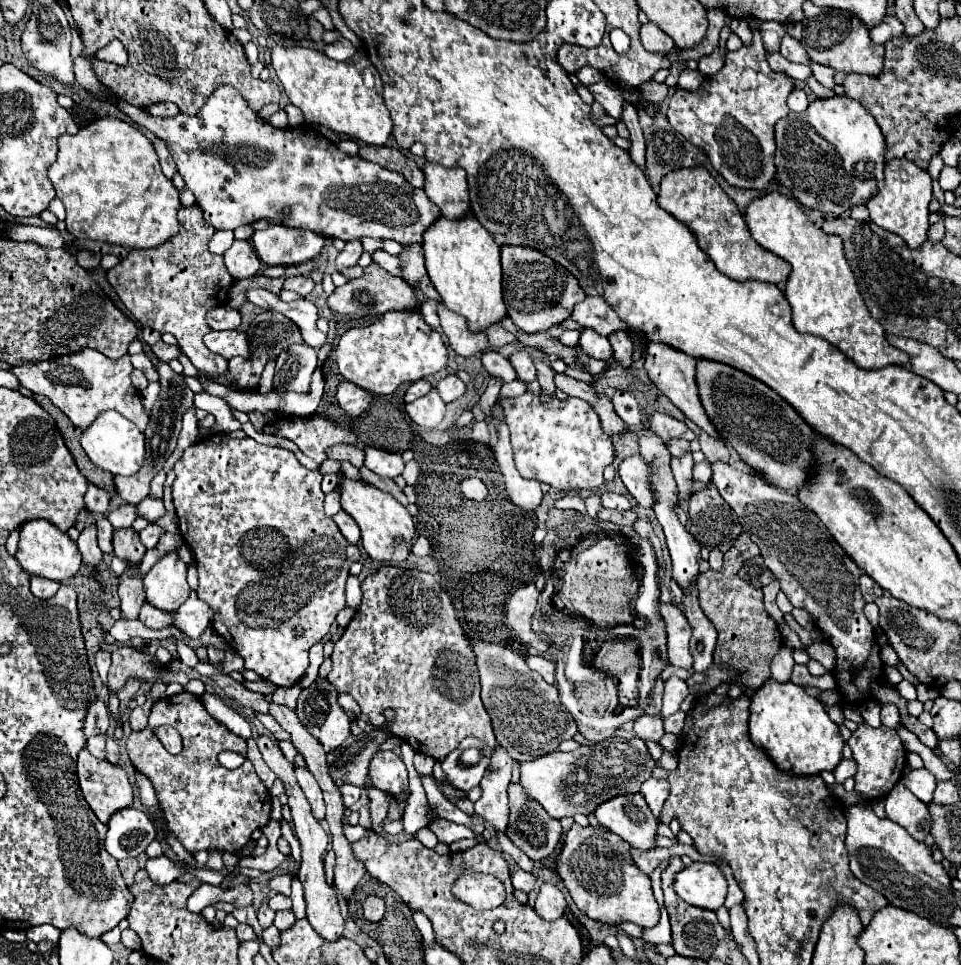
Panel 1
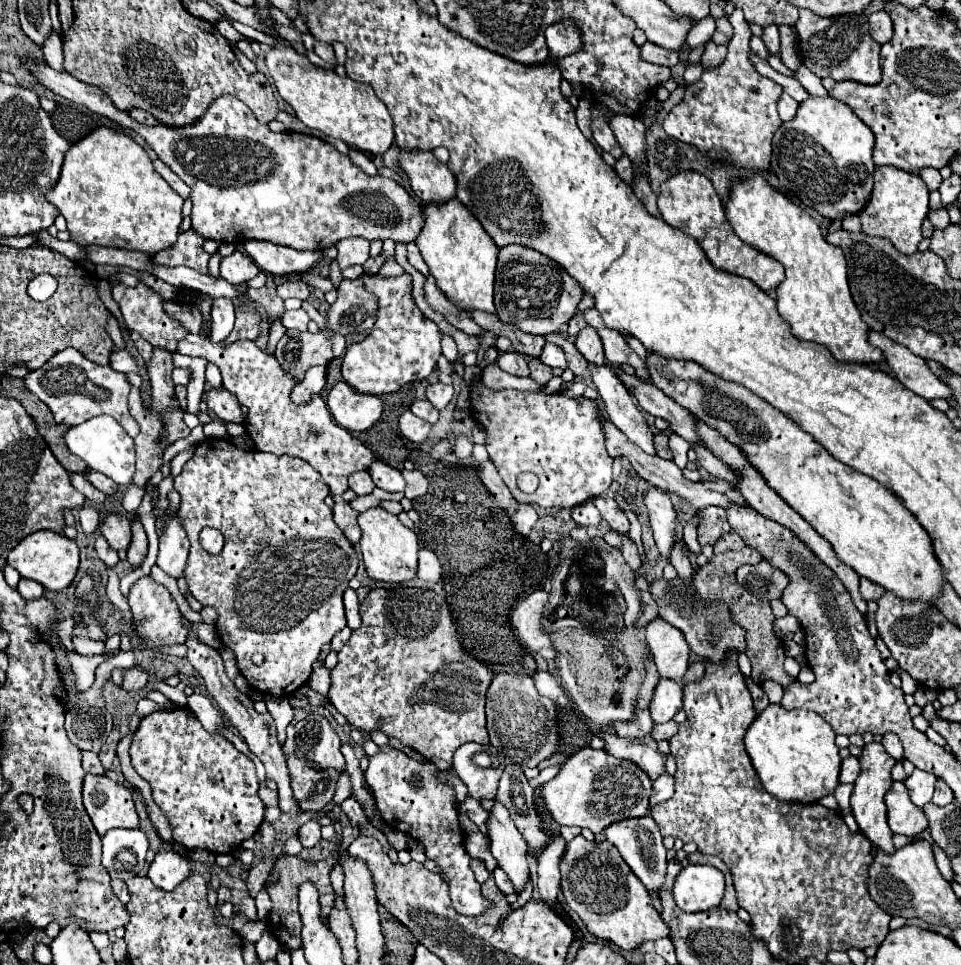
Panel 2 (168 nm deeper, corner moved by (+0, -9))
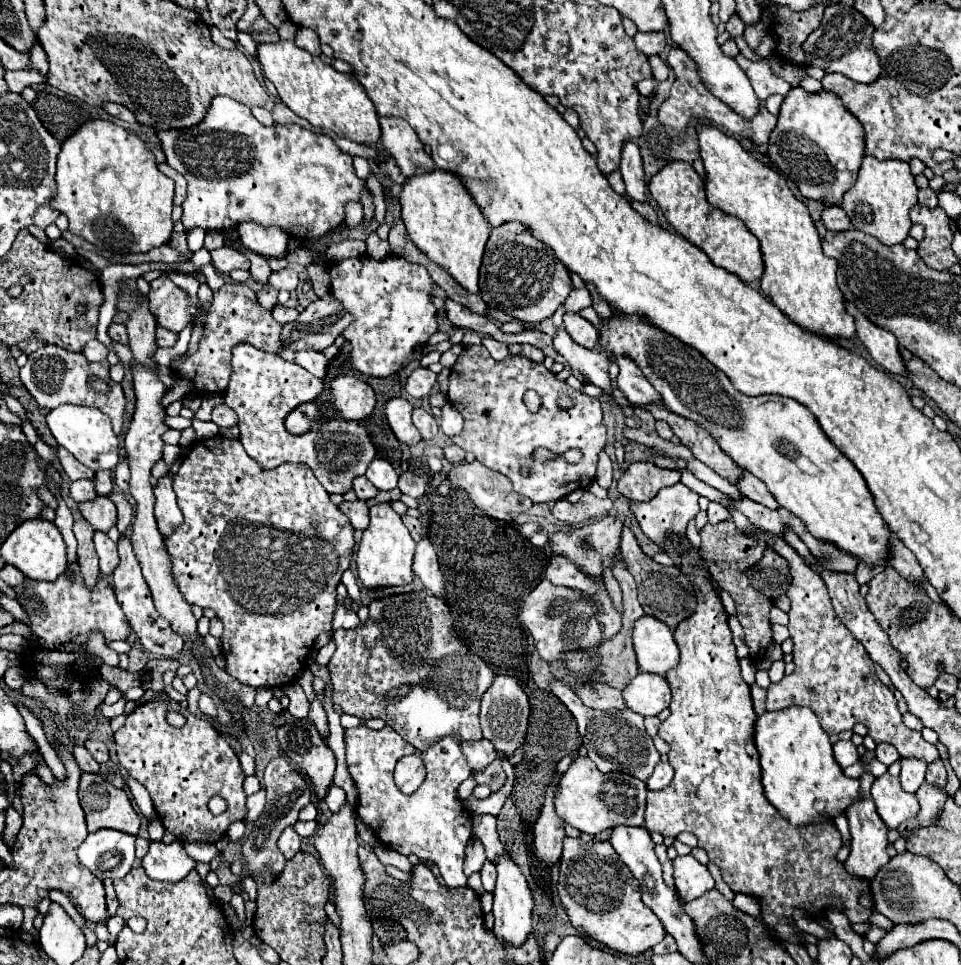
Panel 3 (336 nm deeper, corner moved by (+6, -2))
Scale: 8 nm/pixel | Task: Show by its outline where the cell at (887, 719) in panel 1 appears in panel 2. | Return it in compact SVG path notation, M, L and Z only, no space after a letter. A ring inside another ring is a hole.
M891 731L889 733L885 733L883 735L883 747L885 747L885 751L895 759L895 761L901 761L901 757L903 757L903 747L901 747L901 741L897 739L897 735L893 735Z

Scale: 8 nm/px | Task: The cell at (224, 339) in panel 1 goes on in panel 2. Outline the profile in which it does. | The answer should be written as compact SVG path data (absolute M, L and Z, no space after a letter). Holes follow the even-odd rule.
M187 335L179 343L177 351L191 357L203 357L219 367L225 389L235 393L239 401L249 409L245 427L247 435L255 443L255 449L273 455L293 455L307 461L321 473L331 493L341 495L347 489L347 477L353 471L367 469L375 461L375 455L357 437L333 423L329 407L325 405L321 395L313 395L313 401L309 405L295 407L289 401L289 393L297 385L297 381L285 375L275 357L267 357L253 341L213 343L201 335Z

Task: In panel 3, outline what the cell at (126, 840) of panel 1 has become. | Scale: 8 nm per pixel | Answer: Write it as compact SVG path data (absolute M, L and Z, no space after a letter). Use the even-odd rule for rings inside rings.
M119 830L93 832L83 840L77 856L99 880L123 878L135 860L135 836Z

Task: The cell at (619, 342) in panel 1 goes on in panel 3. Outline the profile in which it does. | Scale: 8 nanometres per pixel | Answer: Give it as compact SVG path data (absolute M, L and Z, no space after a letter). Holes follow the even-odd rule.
M657 404L647 406L647 410L657 420L665 420L671 426L673 434L679 436L681 444L687 446L697 460L701 460L711 470L715 470L721 478L725 478L731 484L737 484L741 480L743 470L719 448L719 444L709 436L709 432L703 426L699 426L683 416L677 416L665 408L659 408Z

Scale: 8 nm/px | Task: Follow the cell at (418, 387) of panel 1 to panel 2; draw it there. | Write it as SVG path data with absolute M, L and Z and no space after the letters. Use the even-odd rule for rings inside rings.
M425 399L425 401L413 401L411 411L413 411L417 417L421 417L421 419L425 419L425 421L429 421L429 423L435 423L437 417L439 417L439 411L437 411L427 399Z

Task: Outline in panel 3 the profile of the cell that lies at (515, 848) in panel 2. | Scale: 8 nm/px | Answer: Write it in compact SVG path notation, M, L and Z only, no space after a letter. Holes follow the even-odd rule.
M501 856L499 862L497 862L497 888L493 892L495 896L495 902L493 902L493 916L495 916L495 926L493 926L493 934L505 942L505 944L511 944L511 946L521 946L531 930L533 930L533 894L529 890L529 884L525 880L525 876L521 874L519 866L507 858L507 856Z

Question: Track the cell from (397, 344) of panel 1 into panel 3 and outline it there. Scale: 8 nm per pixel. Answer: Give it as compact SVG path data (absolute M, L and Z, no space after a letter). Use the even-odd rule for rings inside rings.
M389 254L383 260L375 260L371 256L357 256L333 262L329 266L329 276L333 296L353 316L353 322L343 330L341 336L351 344L351 362L355 370L359 370L361 374L383 378L399 372L405 358L413 354L419 346L423 346L431 334L437 332L437 318L435 318L437 310L431 302L435 284L421 264L411 264L395 254Z

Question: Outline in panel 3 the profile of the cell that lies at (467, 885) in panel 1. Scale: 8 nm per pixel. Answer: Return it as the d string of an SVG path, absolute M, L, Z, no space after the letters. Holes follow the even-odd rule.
M365 726L345 730L347 770L359 792L359 820L367 824L373 834L391 850L403 856L415 854L419 860L431 860L437 864L447 888L467 884L463 860L467 842L473 836L471 816L457 796L459 784L471 776L471 768L467 768L467 760L461 752L461 742L463 740L459 736L443 736L443 740L427 748L421 754L427 776L423 784L407 796L395 786L393 770L397 760L407 754L415 754L415 748L407 744L391 726L385 726L383 730L369 730Z

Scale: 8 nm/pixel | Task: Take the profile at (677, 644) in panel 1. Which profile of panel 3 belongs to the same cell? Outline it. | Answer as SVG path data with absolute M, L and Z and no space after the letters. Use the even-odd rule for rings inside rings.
M641 616L633 626L633 650L641 672L665 676L679 662L671 628L653 616Z

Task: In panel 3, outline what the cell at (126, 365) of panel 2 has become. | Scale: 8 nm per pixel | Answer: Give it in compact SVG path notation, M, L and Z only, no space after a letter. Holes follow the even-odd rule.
M89 340L85 346L83 346L83 352L81 352L87 360L91 362L101 362L107 358L107 348L99 342L99 340Z

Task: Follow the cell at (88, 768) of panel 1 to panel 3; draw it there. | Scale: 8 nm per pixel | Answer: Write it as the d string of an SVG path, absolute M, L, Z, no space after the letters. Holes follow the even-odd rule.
M81 774L79 800L89 832L111 828L137 836L139 814L133 810L131 800L123 790L111 786L99 774Z

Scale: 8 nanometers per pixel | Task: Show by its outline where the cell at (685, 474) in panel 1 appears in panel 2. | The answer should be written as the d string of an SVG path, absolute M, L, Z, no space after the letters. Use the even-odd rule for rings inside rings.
M673 433L668 438L669 447L673 453L673 461L679 469L685 469L687 465L687 451L691 449L689 443L685 439L681 439L679 435Z

